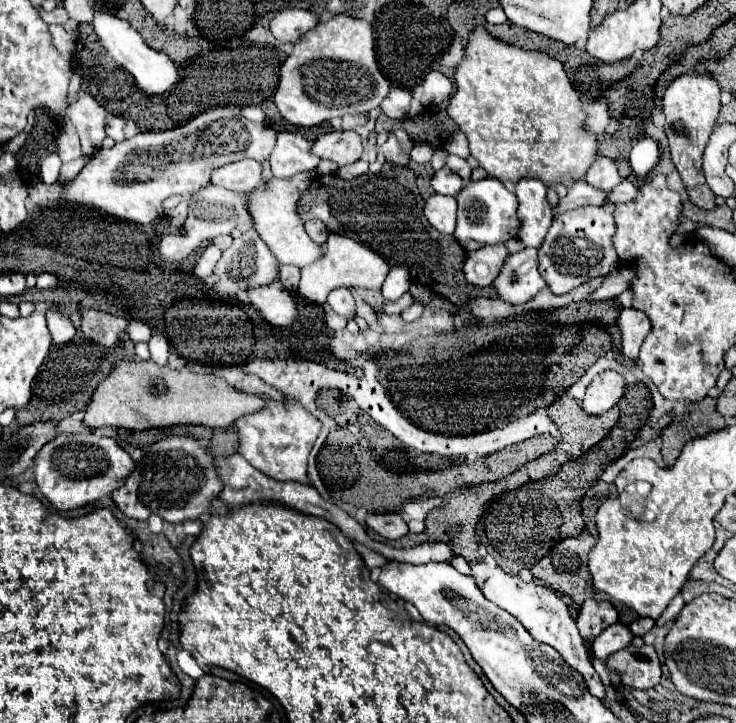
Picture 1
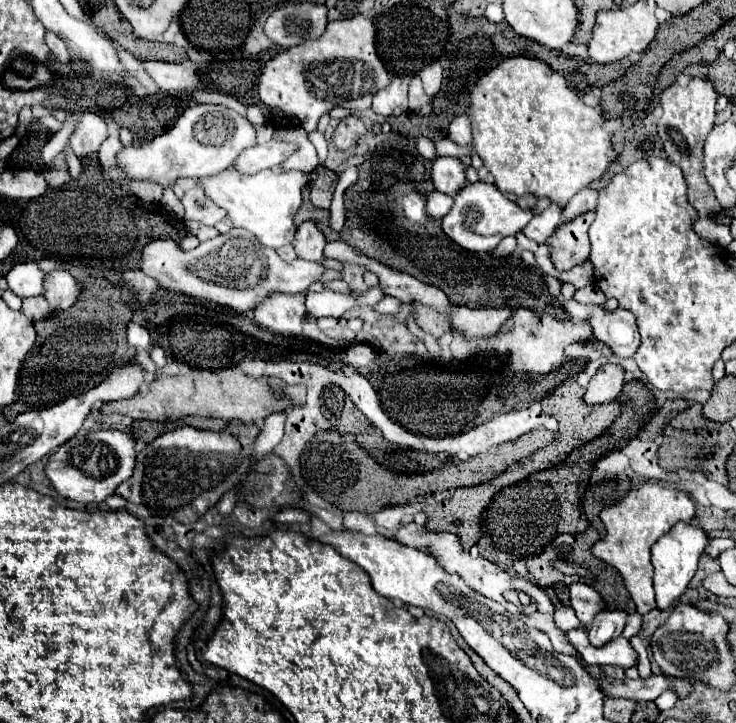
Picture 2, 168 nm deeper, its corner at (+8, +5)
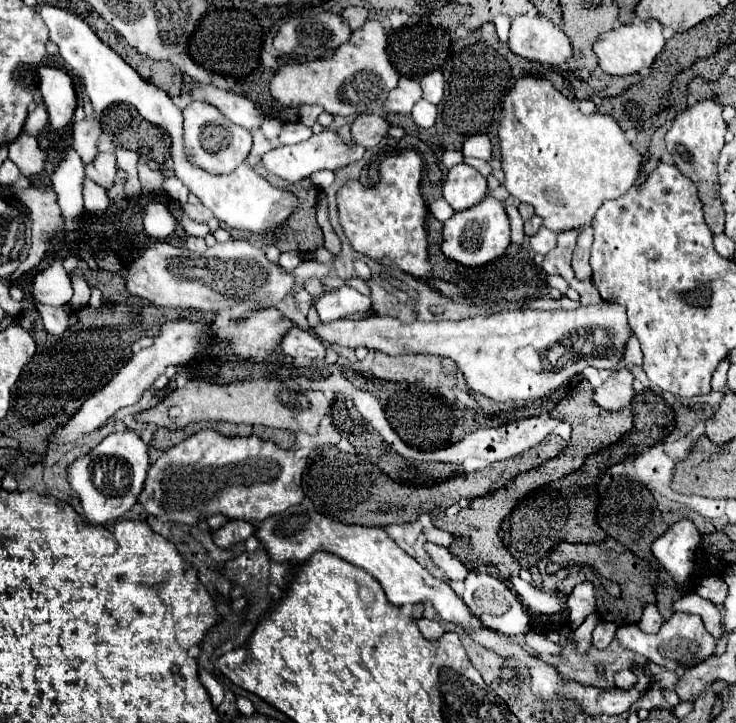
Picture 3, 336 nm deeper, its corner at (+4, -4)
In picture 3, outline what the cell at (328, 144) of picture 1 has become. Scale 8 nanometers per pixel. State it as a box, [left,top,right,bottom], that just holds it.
[352,115,388,149]

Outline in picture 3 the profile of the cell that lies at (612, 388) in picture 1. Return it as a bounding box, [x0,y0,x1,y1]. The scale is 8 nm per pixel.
[594,369,634,411]

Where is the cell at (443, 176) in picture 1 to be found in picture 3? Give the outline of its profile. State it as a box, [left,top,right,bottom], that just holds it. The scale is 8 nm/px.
[444,165,488,211]

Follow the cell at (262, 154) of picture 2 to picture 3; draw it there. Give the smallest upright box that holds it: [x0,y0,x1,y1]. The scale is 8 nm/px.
[262,129,366,183]

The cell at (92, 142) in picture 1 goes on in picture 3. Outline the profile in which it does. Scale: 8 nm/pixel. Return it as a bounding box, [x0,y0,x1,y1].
[86,153,116,191]

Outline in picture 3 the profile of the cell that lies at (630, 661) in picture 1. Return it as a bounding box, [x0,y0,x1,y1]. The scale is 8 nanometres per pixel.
[614,669,634,689]

